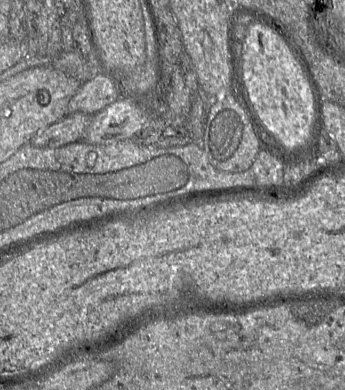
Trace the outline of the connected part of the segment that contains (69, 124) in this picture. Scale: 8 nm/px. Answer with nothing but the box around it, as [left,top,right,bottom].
[29,112,92,148]

